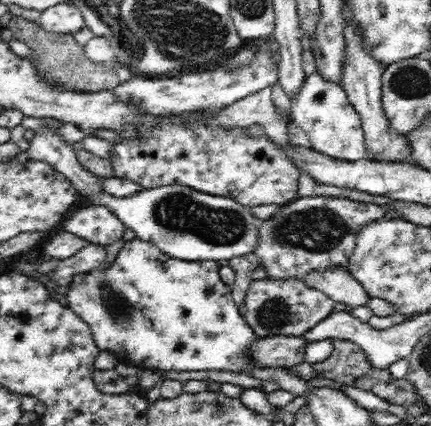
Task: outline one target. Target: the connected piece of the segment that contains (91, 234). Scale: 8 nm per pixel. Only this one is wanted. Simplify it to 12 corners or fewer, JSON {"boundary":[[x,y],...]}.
{"boundary":[[111,207],[73,210],[60,229],[107,246],[124,225]]}

